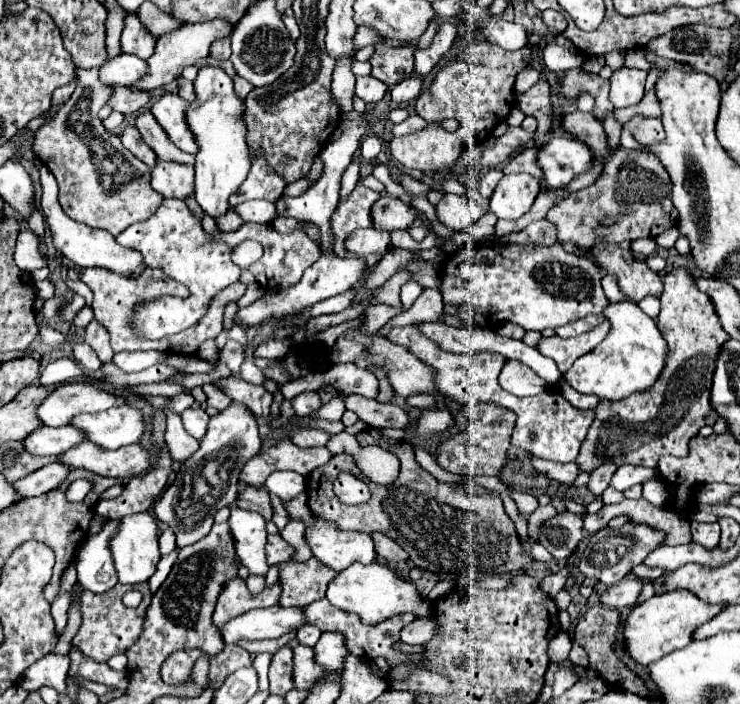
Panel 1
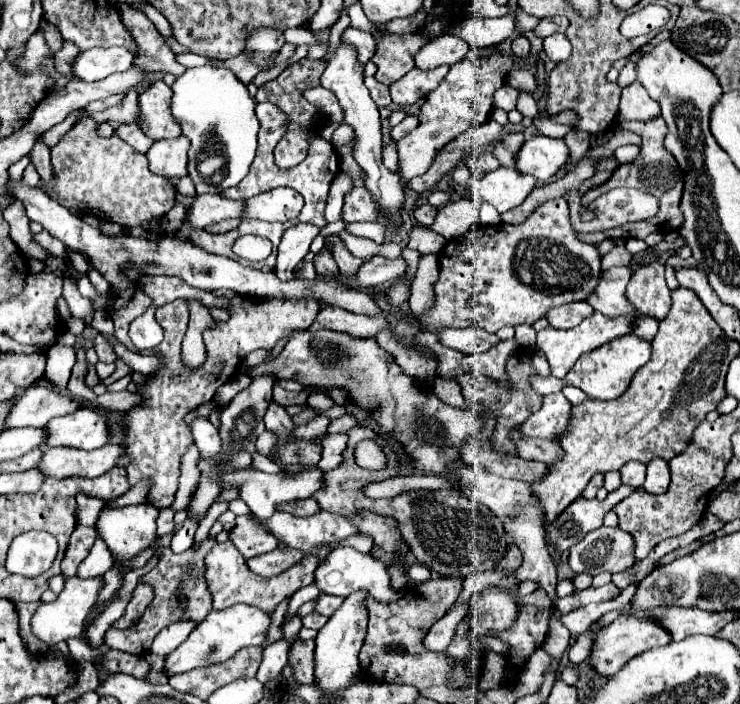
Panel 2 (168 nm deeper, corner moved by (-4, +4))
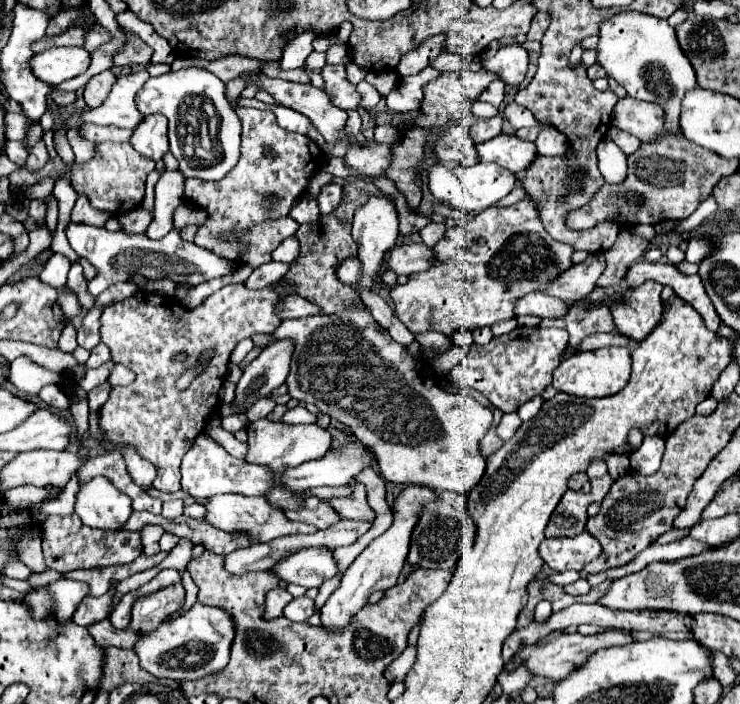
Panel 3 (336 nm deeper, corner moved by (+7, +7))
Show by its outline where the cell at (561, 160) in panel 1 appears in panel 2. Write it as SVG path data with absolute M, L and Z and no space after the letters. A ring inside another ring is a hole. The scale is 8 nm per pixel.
M536 135L528 139L516 159L516 169L520 173L534 175L538 181L548 181L554 177L562 165L570 159L570 149L564 139L552 139Z

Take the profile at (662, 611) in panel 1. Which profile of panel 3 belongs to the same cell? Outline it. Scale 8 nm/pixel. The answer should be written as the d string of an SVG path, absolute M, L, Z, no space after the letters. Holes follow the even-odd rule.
M605 630L603 634L597 636L583 636L579 632L575 634L559 634L553 640L547 640L545 644L531 644L521 648L521 652L517 652L517 658L513 658L513 662L505 664L503 668L507 672L513 672L519 664L525 664L531 672L531 676L541 676L541 678L551 678L551 680L563 680L567 674L571 674L577 666L581 666L593 652L601 650L601 648L609 648L609 646L621 646L621 644L629 644L633 642L627 630Z

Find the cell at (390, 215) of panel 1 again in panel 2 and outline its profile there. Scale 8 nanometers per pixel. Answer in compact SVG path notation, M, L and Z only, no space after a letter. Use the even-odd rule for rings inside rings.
M354 187L346 197L344 197L344 209L342 217L348 223L356 221L378 221L380 219L380 203L368 195L366 187Z

